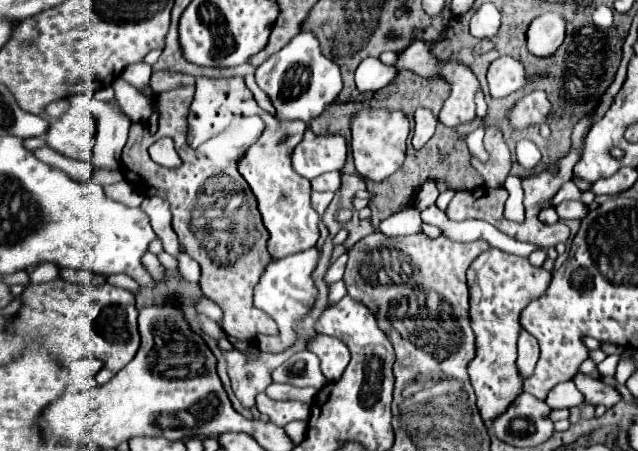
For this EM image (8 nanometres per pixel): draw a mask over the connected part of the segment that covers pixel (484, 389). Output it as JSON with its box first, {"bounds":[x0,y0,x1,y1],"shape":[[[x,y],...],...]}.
{"bounds":[467,247,551,423],"shape":[[[491,247],[481,253],[467,271],[467,283],[471,293],[469,319],[476,336],[477,355],[469,363],[471,385],[477,395],[477,407],[485,423],[491,423],[495,415],[507,411],[507,407],[523,393],[523,377],[517,369],[517,337],[521,331],[519,313],[537,297],[541,297],[551,281],[551,273],[543,267],[533,267],[529,259],[509,255]]]}

